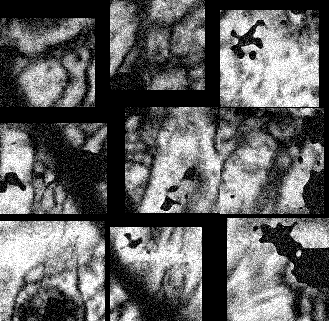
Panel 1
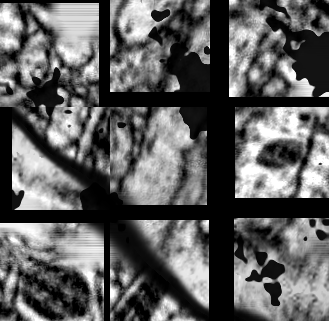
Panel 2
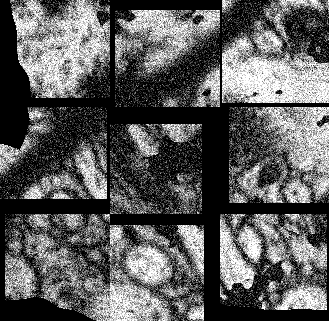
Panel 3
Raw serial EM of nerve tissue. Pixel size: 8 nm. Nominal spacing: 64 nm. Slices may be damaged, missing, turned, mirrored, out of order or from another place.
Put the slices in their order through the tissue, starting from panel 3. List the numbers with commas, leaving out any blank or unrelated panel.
3, 1, 2

